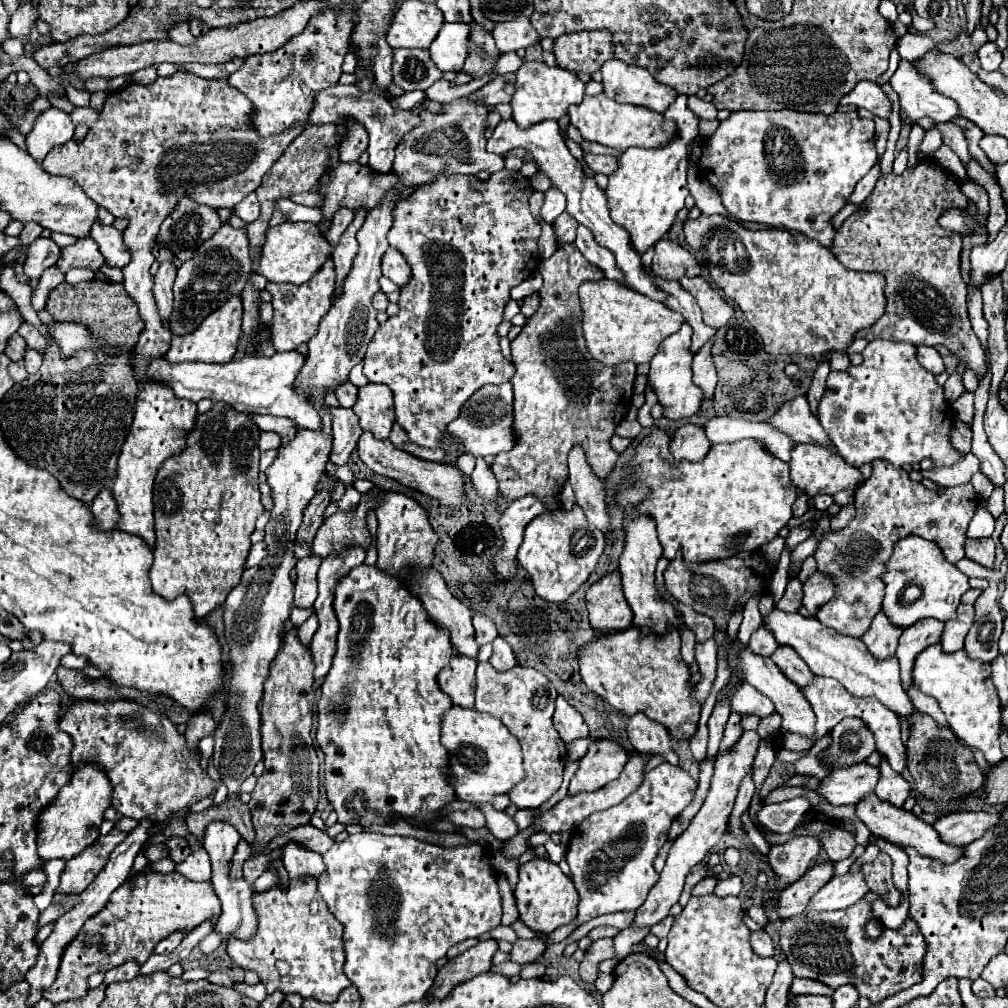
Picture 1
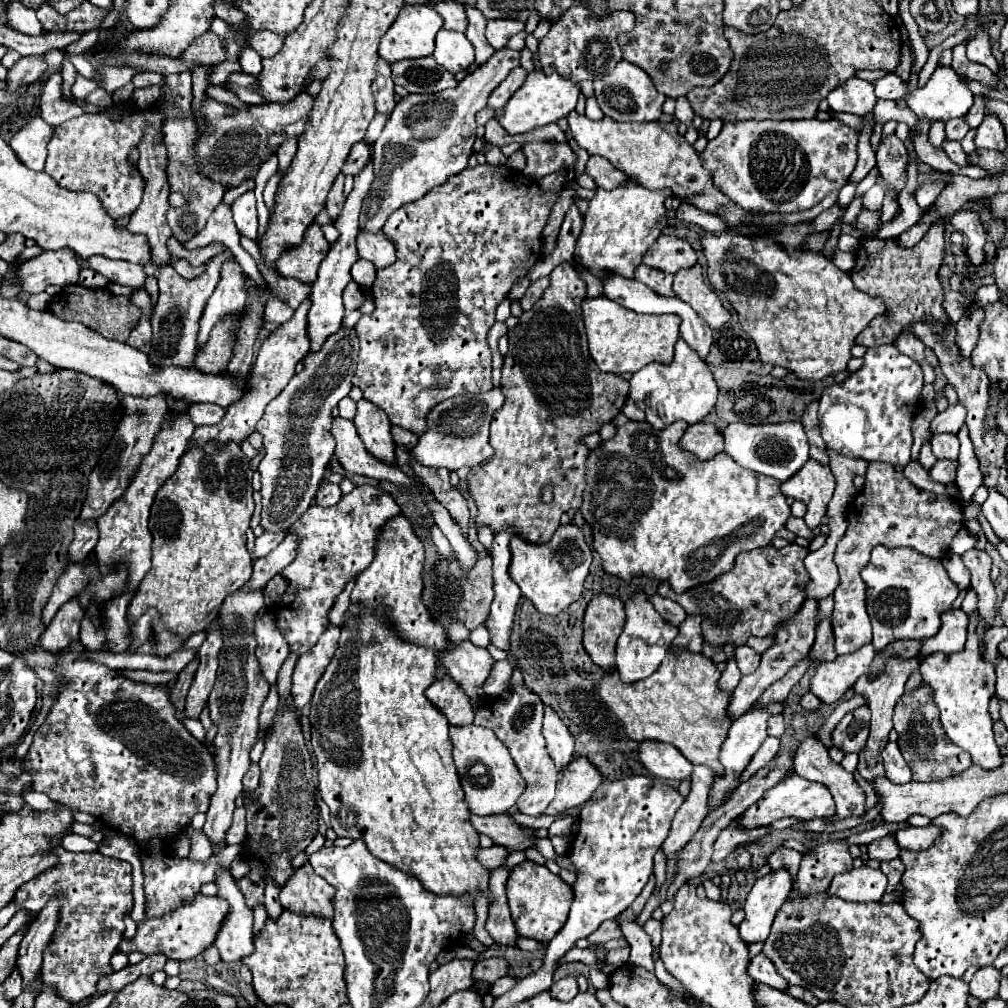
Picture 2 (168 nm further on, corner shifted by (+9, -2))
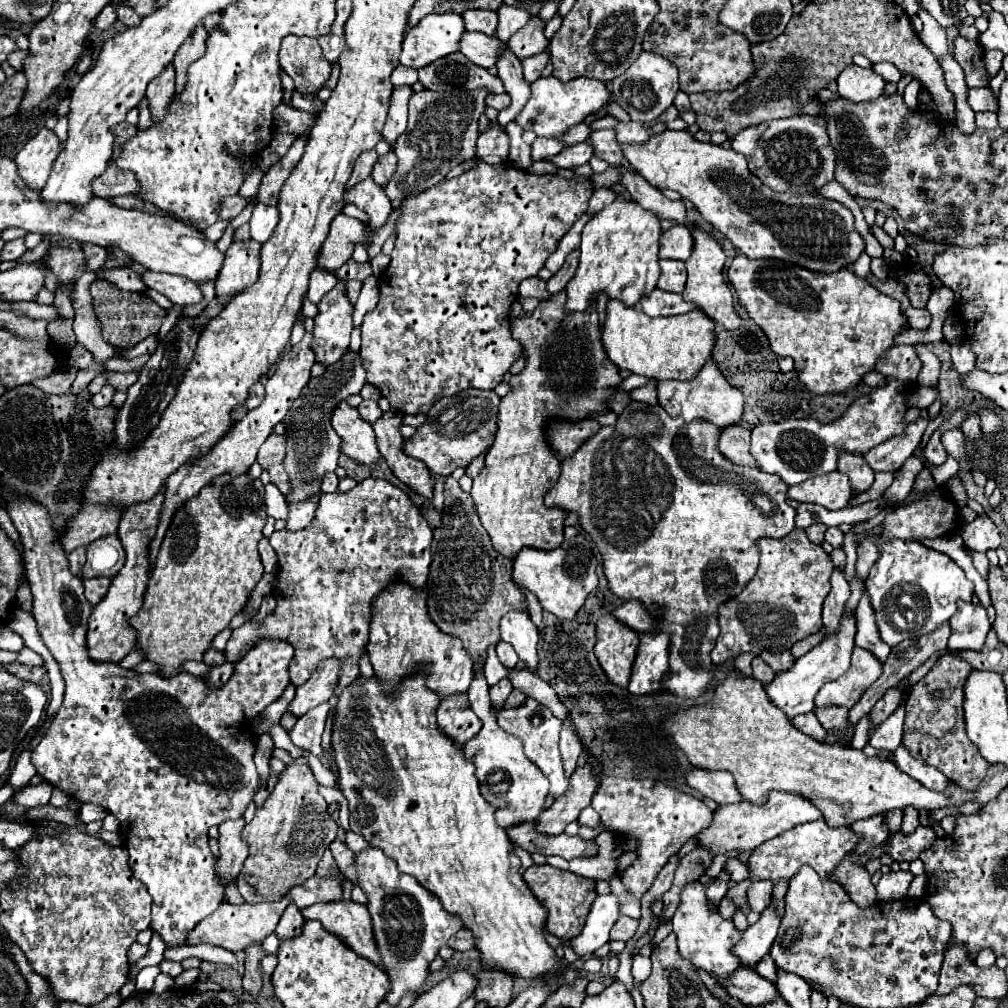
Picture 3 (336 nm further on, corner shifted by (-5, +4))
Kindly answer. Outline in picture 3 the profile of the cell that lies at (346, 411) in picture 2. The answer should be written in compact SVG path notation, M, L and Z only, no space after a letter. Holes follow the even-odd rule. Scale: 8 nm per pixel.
M363 401L363 403L357 407L357 411L359 411L359 417L361 417L363 421L367 421L367 423L375 423L375 421L383 415L383 411L379 409L379 405L377 405L375 401Z

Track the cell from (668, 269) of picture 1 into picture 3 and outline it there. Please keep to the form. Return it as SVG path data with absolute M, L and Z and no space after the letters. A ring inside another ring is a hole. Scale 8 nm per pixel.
M675 225L669 231L663 231L659 241L659 255L665 259L681 259L685 261L691 255L691 233L683 225Z

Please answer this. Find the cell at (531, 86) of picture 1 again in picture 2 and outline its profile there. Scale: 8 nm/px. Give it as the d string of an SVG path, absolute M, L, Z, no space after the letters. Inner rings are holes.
M529 71L525 77L525 83L521 85L521 89L517 89L513 93L513 97L507 101L505 105L505 113L499 119L499 123L503 125L503 129L509 135L517 135L517 133L527 133L539 125L547 125L547 123L555 123L561 117L567 117L577 103L579 97L579 85L575 85L569 79L563 79L557 73L545 75L543 71Z

